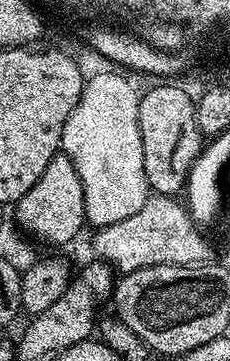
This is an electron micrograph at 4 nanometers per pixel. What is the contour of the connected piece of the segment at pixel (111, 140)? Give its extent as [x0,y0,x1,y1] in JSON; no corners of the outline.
[61,74,149,227]

